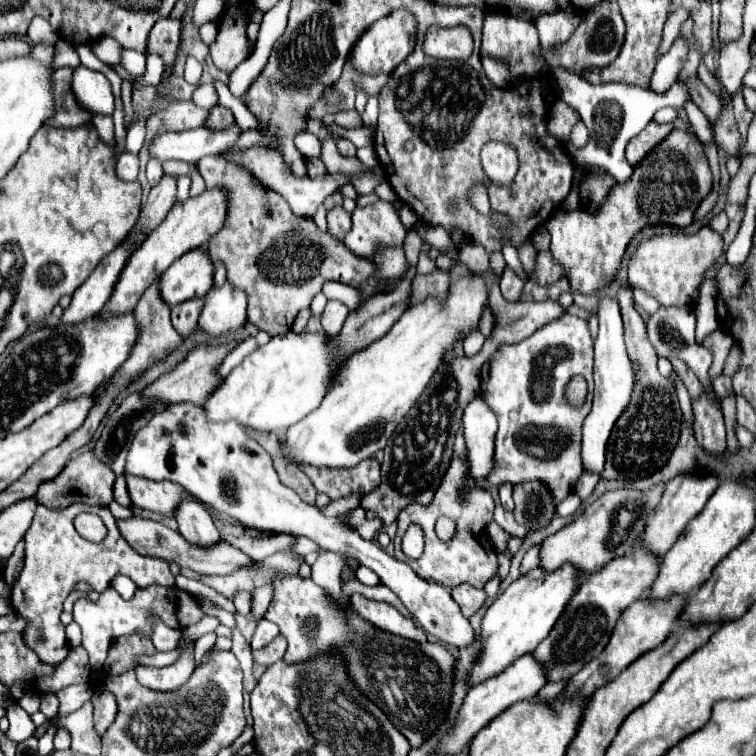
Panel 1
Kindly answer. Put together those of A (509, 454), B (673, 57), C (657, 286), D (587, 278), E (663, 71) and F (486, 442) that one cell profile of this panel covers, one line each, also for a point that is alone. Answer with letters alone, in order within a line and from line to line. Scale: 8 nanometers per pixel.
A
B E
C
D
F

